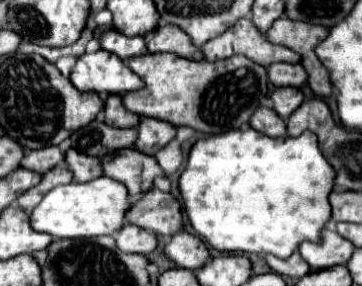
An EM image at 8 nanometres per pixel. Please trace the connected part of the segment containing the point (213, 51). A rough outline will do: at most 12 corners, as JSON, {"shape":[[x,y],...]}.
{"shape":[[250,19],[204,43],[206,61],[240,53],[262,67],[300,61],[292,49],[268,43]]}

